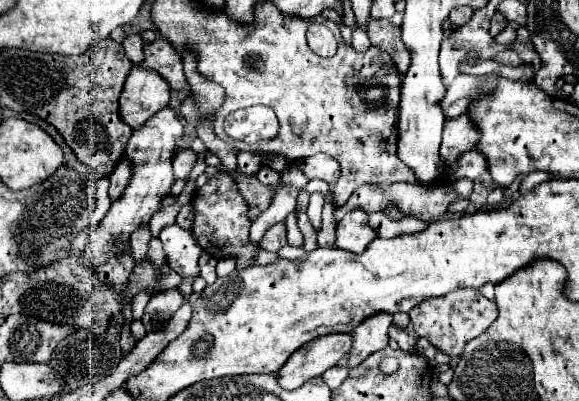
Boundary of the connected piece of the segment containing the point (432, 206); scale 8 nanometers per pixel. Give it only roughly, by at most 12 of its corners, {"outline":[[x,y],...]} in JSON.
{"outline":[[360,185],[336,211],[362,207],[438,221],[460,195],[452,185]]}

